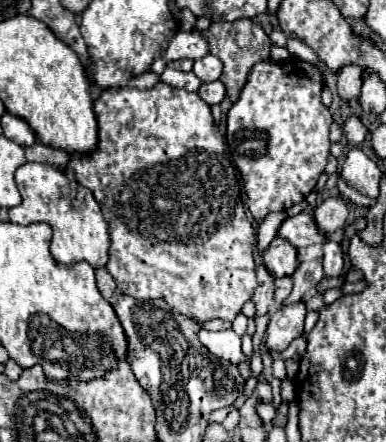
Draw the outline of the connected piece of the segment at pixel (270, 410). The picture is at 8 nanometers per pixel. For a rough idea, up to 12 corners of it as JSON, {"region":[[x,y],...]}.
{"region":[[256,403],[262,423],[272,423],[276,411],[270,403]]}

